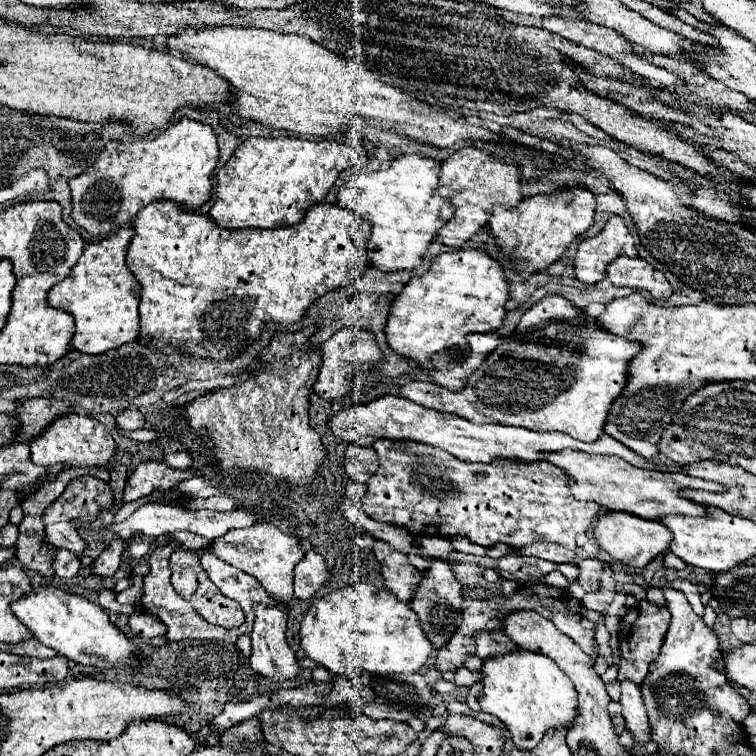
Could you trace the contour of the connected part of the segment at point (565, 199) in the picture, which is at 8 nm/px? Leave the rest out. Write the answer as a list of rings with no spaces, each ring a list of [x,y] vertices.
[[[564,186],[554,190],[552,194],[536,194],[524,198],[514,210],[506,206],[492,208],[490,228],[496,236],[496,244],[516,262],[514,268],[526,278],[556,262],[564,254],[564,250],[592,226],[594,206],[596,196],[586,186]]]

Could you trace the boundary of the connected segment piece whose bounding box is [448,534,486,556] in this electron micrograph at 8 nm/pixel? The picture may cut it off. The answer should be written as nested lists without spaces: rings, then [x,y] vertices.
[[[454,534],[454,536],[448,536],[450,544],[454,550],[458,552],[466,552],[466,554],[478,554],[478,556],[484,556],[486,554],[486,548],[482,548],[480,544],[474,544],[472,540],[468,540],[466,536],[462,534]]]

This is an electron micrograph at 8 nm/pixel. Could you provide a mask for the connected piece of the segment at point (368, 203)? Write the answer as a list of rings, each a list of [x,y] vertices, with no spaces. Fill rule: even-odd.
[[[402,154],[386,170],[356,172],[344,180],[338,190],[338,204],[350,208],[372,224],[372,238],[368,240],[370,266],[384,272],[396,272],[412,270],[422,264],[428,244],[454,214],[454,204],[438,192],[440,166],[440,160],[428,156]]]

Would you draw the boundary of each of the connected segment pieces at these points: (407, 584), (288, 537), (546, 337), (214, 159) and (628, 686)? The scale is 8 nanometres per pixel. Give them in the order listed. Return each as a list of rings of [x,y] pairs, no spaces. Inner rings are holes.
[[[374,540],[372,548],[376,560],[382,564],[382,576],[384,576],[384,586],[396,594],[402,602],[410,602],[414,586],[420,582],[420,572],[410,564],[408,556],[394,550],[388,542],[384,540]]]
[[[254,524],[250,528],[228,530],[224,536],[212,540],[212,550],[220,560],[258,578],[258,582],[266,588],[266,592],[270,596],[276,596],[278,600],[284,600],[284,602],[294,598],[292,570],[304,556],[302,548],[300,548],[300,540],[294,534],[282,532],[272,524]]]
[[[548,294],[524,312],[514,334],[504,338],[502,344],[492,354],[488,354],[484,364],[472,374],[472,378],[462,390],[450,392],[448,388],[438,386],[434,382],[414,380],[404,384],[398,396],[404,396],[426,408],[458,414],[474,424],[510,424],[538,432],[556,430],[576,440],[594,442],[604,436],[608,410],[612,408],[614,400],[624,392],[630,360],[640,354],[640,350],[640,342],[632,342],[628,338],[620,338],[604,330],[602,326],[598,326],[596,318],[586,316],[562,294]]]
[[[180,118],[156,136],[142,136],[132,144],[110,140],[94,166],[68,184],[74,200],[74,222],[90,234],[110,234],[136,218],[150,202],[168,198],[188,208],[202,206],[212,194],[212,170],[218,164],[218,134],[210,124]]]
[[[620,680],[620,690],[622,690],[620,704],[622,704],[622,714],[626,718],[626,728],[632,730],[634,740],[648,742],[650,740],[650,728],[648,728],[646,710],[642,704],[640,686],[632,680]]]

